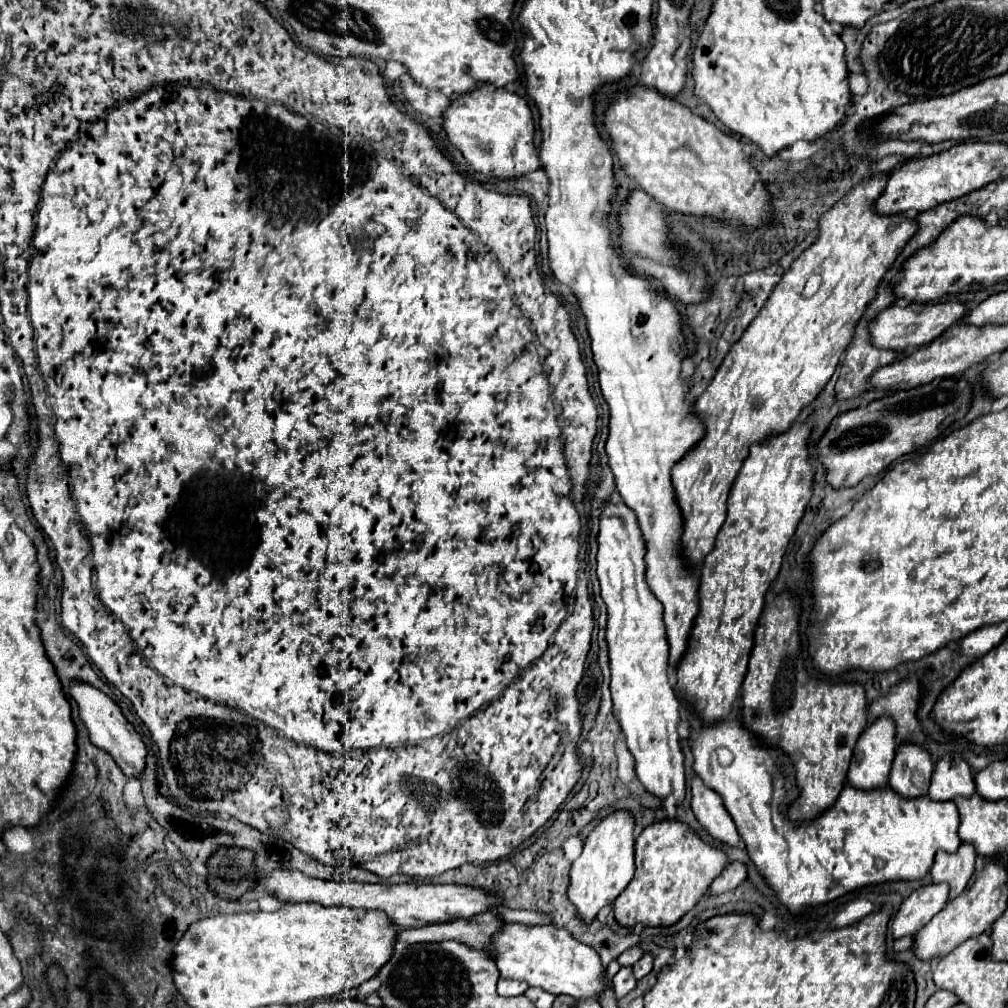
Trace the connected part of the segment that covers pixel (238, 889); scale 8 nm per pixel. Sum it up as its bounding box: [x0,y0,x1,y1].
[208,850,256,900]

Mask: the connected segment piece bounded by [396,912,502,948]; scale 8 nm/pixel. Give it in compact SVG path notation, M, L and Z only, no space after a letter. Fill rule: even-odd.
M484 912L484 914L476 914L476 918L470 918L470 920L458 918L452 922L436 922L432 926L400 930L396 936L396 942L416 944L416 942L456 940L470 948L482 948L484 942L488 942L492 932L500 924L502 924L502 920L496 912Z

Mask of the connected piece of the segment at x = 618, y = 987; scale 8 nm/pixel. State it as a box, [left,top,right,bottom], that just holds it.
[612,968,636,1000]

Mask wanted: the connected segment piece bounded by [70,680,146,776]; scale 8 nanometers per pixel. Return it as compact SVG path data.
M72 680L70 682L70 696L78 704L80 718L82 718L84 726L90 732L92 744L96 744L98 748L104 748L106 752L110 752L112 758L116 760L116 764L122 768L122 772L126 776L140 776L140 772L144 768L146 746L142 744L142 740L140 740L138 732L134 730L134 726L124 718L122 708L108 694L104 694L96 686L92 686L88 682L82 682L82 680Z

